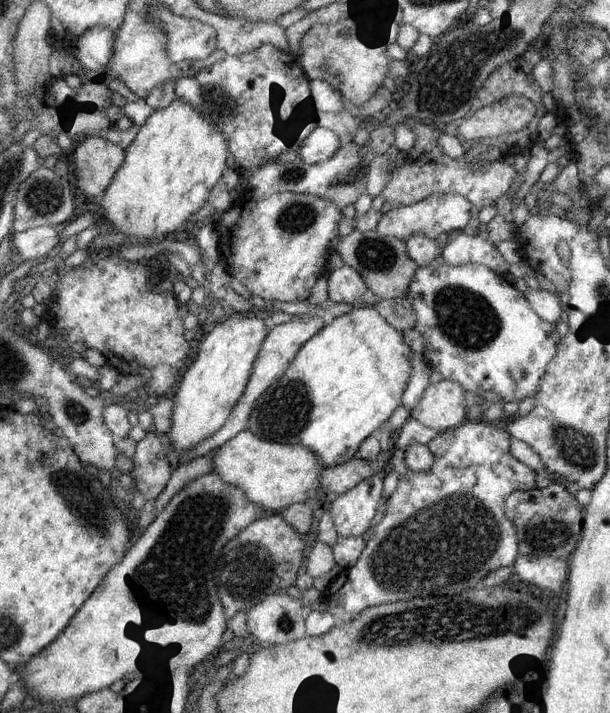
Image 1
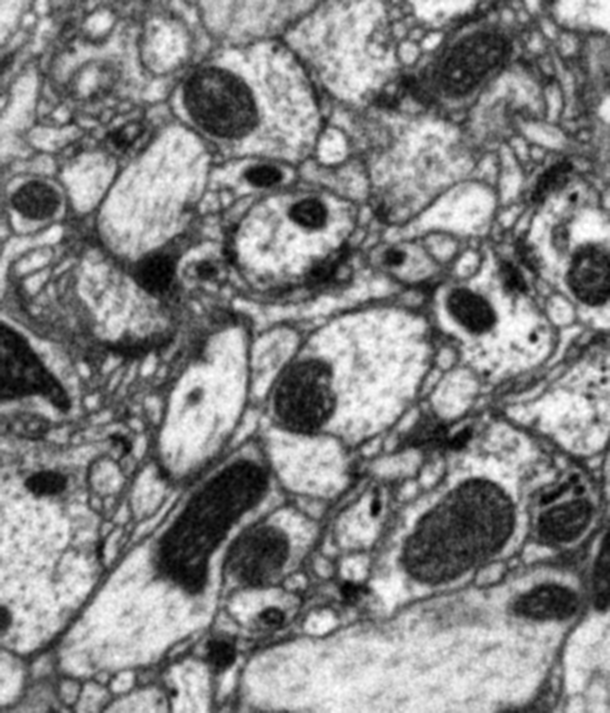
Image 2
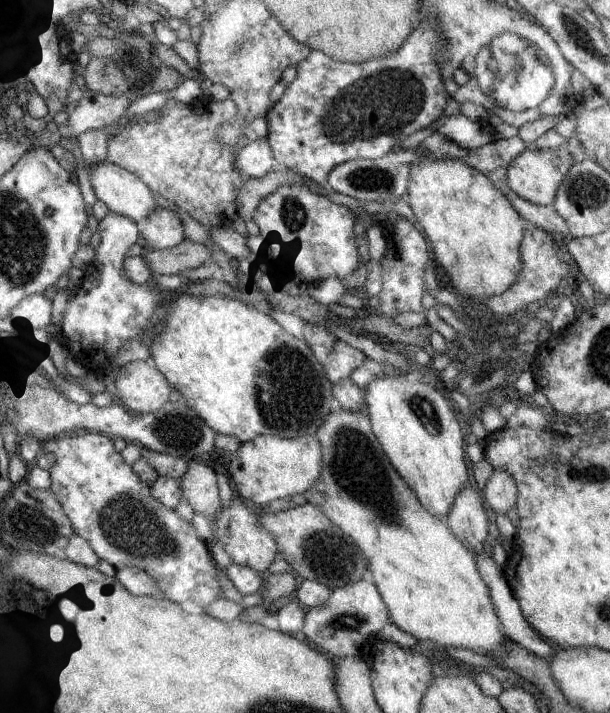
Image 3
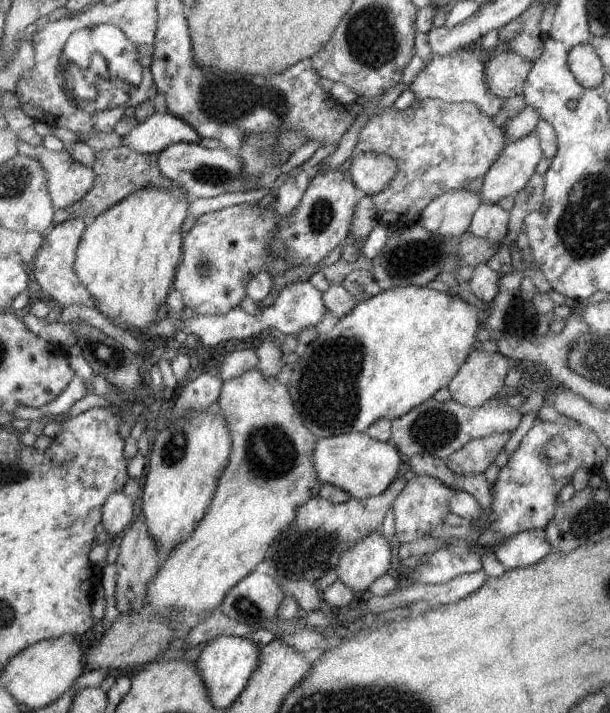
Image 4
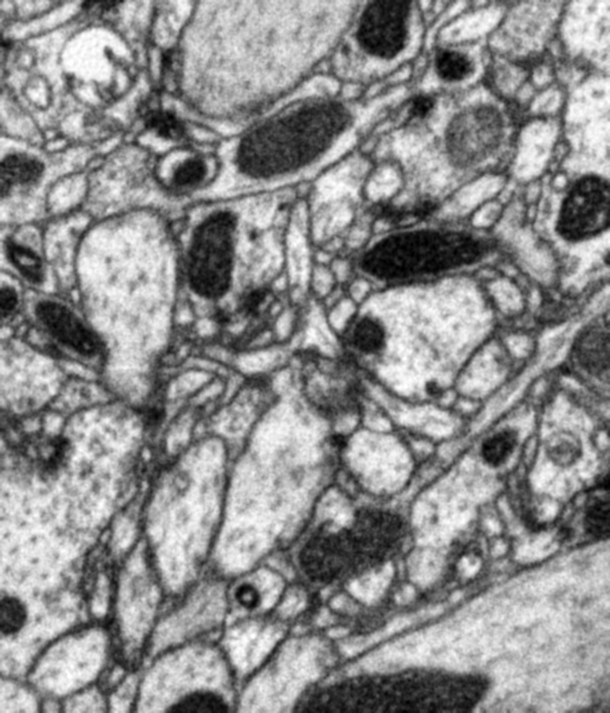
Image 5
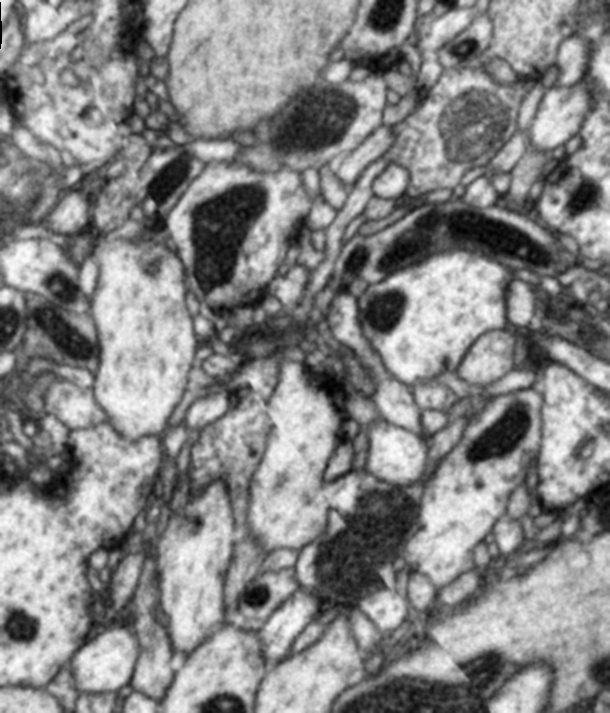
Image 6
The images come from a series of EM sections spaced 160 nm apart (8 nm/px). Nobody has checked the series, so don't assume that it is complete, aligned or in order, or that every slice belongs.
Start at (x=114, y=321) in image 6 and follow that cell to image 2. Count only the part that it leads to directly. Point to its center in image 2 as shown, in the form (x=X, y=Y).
(x=154, y=199)

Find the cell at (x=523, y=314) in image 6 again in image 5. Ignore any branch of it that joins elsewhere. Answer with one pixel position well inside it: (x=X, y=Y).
(x=507, y=296)

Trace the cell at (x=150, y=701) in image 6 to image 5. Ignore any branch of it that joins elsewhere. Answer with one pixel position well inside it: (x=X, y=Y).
(x=123, y=697)

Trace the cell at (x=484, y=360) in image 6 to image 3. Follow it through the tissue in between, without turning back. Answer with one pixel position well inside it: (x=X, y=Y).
(x=139, y=387)

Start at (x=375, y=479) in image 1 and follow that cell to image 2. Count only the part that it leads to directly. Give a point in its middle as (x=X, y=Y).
(x=356, y=528)

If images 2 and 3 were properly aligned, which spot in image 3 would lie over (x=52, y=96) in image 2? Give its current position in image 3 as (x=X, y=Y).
(x=556, y=91)

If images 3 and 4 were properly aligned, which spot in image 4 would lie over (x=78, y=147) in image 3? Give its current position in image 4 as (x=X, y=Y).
(x=531, y=147)

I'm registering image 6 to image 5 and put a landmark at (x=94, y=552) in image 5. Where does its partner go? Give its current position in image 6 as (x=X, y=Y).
(x=100, y=561)

